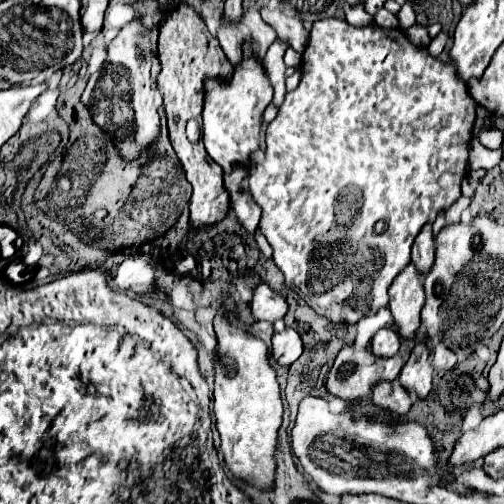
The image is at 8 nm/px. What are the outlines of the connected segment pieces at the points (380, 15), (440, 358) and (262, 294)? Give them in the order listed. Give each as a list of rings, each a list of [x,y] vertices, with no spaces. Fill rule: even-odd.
[[[384,7],[376,13],[374,22],[377,26],[385,29],[397,28],[399,25],[398,18]]]
[[[439,344],[435,348],[435,352],[433,352],[433,362],[431,364],[433,364],[433,368],[441,368],[445,372],[453,372],[455,366],[457,366],[457,356],[451,350],[447,350],[443,344]]]
[[[259,284],[253,292],[251,314],[257,322],[275,322],[287,314],[287,302],[267,284]]]

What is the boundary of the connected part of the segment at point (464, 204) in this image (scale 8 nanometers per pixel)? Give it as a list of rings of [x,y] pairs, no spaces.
[[[461,196],[447,212],[445,212],[445,226],[449,226],[449,224],[453,224],[453,222],[459,222],[459,216],[461,216],[461,212],[465,210],[465,208],[469,208],[469,198],[465,198],[465,196]]]

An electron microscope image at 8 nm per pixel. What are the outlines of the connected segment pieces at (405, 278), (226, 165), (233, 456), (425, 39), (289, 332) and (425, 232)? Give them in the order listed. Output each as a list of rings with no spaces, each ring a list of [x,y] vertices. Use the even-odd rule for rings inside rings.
[[[409,264],[389,288],[389,310],[395,322],[395,328],[403,340],[413,340],[419,330],[419,314],[425,304],[423,278]]]
[[[249,46],[243,48],[243,64],[235,68],[235,74],[229,84],[221,84],[221,80],[207,80],[205,82],[205,106],[203,106],[203,140],[207,154],[223,168],[225,172],[225,186],[231,194],[233,210],[237,220],[245,228],[249,236],[255,236],[259,228],[261,210],[249,194],[247,176],[253,166],[253,154],[259,148],[259,124],[261,114],[269,106],[273,98],[273,88],[265,76],[265,70],[257,60],[251,58]]]
[[[223,312],[215,318],[215,332],[219,352],[215,362],[213,412],[221,436],[219,452],[235,478],[261,490],[273,490],[277,474],[277,432],[283,420],[283,402],[275,370],[269,364],[267,346],[263,340],[247,336],[241,328],[229,324],[223,318]]]
[[[415,24],[415,26],[407,28],[405,34],[409,36],[411,44],[417,44],[417,48],[427,48],[431,44],[431,36],[429,36],[425,24]]]
[[[285,328],[283,332],[273,334],[271,356],[281,366],[291,366],[301,356],[301,352],[303,352],[303,342],[293,328]]]
[[[427,224],[419,232],[417,240],[413,242],[411,262],[421,272],[421,276],[425,276],[429,272],[429,268],[433,266],[433,258],[435,258],[435,242],[433,242],[433,234],[431,234],[431,226]]]

